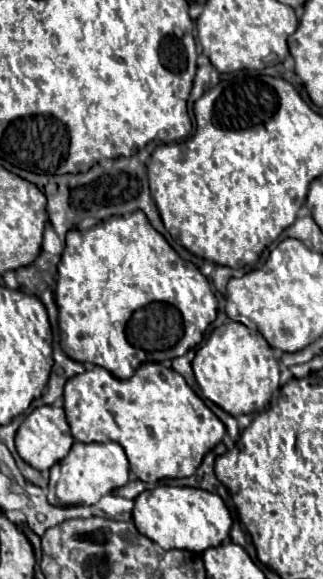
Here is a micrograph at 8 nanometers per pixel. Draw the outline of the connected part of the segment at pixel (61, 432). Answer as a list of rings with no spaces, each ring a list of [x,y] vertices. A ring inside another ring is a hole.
[[[54,405],[34,409],[16,431],[16,451],[18,451],[18,455],[38,471],[50,469],[54,463],[64,459],[68,455],[72,443],[74,443],[74,437],[70,433],[64,409],[54,407]]]

